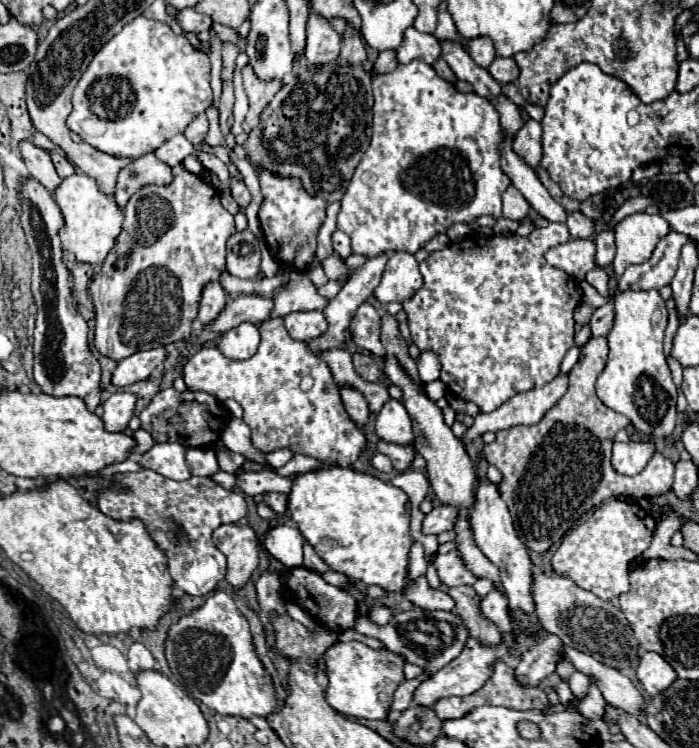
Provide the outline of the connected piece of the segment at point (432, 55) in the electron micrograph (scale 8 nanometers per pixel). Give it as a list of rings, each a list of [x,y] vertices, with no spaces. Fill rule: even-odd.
[[[414,27],[406,29],[402,45],[396,49],[400,63],[410,63],[414,59],[420,59],[428,65],[434,65],[434,61],[442,55],[440,43],[430,33],[418,33]]]

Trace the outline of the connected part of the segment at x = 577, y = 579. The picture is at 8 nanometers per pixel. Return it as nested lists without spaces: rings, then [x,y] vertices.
[[[608,499],[598,505],[582,525],[564,535],[558,551],[552,555],[552,571],[570,577],[578,587],[594,593],[604,601],[610,601],[612,597],[630,589],[630,563],[648,549],[654,529],[656,521],[652,513],[644,511],[640,505]]]

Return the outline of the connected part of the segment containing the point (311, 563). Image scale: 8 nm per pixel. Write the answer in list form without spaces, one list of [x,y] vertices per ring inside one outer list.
[[[304,543],[304,563],[302,563],[306,569],[310,571],[316,571],[316,573],[326,573],[330,571],[330,567],[316,555],[316,551],[312,549],[310,543]]]

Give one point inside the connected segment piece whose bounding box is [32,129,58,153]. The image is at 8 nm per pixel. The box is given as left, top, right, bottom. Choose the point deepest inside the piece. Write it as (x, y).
(40, 140)

